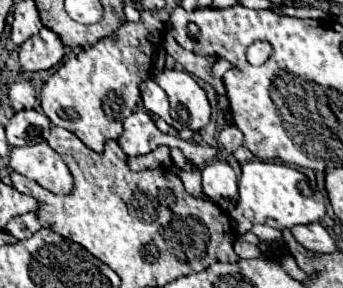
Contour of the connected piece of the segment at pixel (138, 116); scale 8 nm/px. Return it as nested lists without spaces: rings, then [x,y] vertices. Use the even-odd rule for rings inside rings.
[[[134,111],[130,117],[126,117],[124,133],[118,139],[118,143],[128,157],[136,157],[146,155],[158,149],[160,145],[170,147],[172,137],[162,133],[146,111]]]

